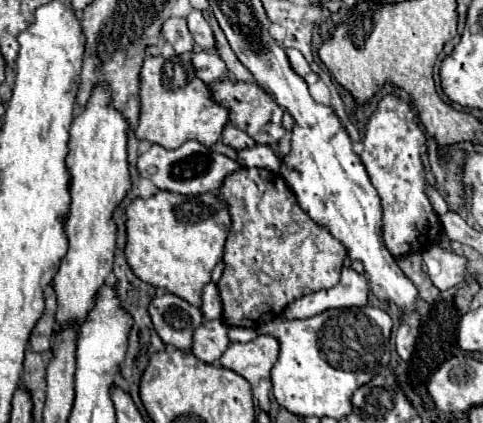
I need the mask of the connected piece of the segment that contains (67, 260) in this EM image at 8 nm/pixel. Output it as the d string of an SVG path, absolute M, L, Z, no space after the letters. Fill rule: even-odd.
M95 83L89 101L81 109L81 113L71 123L71 141L69 141L69 173L73 177L71 181L71 211L65 221L65 231L69 237L69 251L61 259L59 271L55 275L55 293L57 293L57 321L61 317L81 317L81 323L85 321L85 313L89 313L89 305L93 305L93 297L97 295L97 285L107 279L107 275L113 269L113 251L115 251L115 235L117 225L113 221L113 211L117 205L125 199L125 195L131 191L131 173L127 163L127 131L129 121L121 111L113 107L111 91L107 83Z

